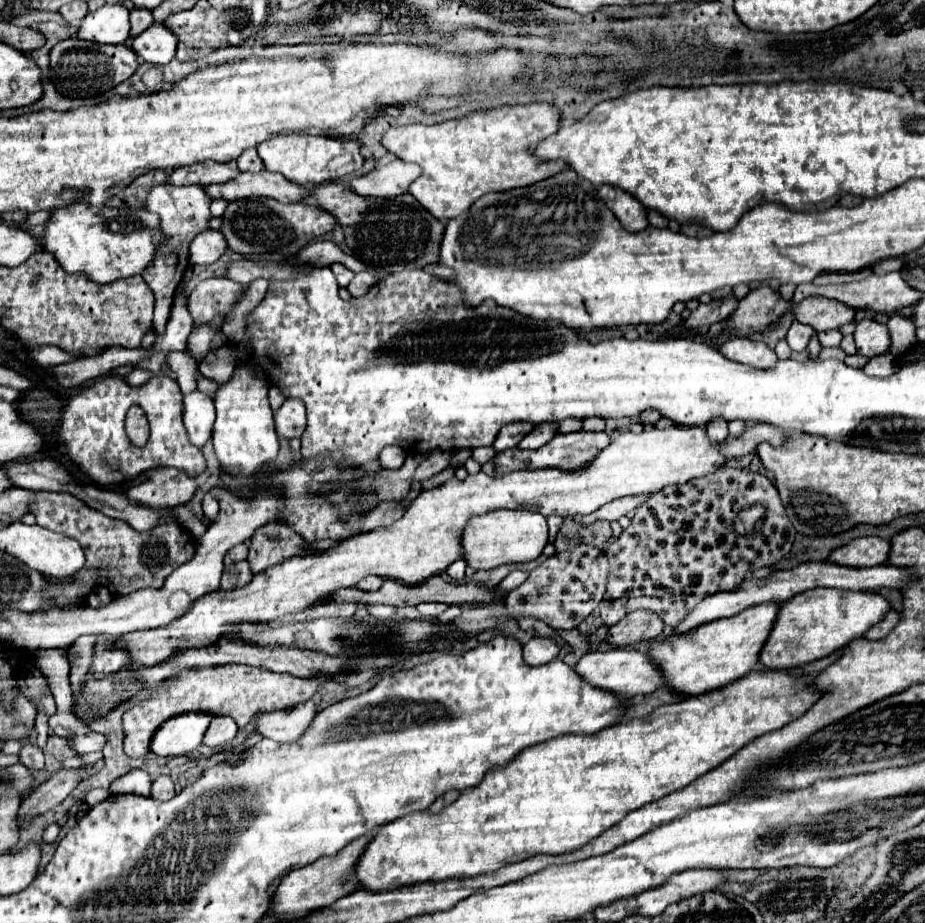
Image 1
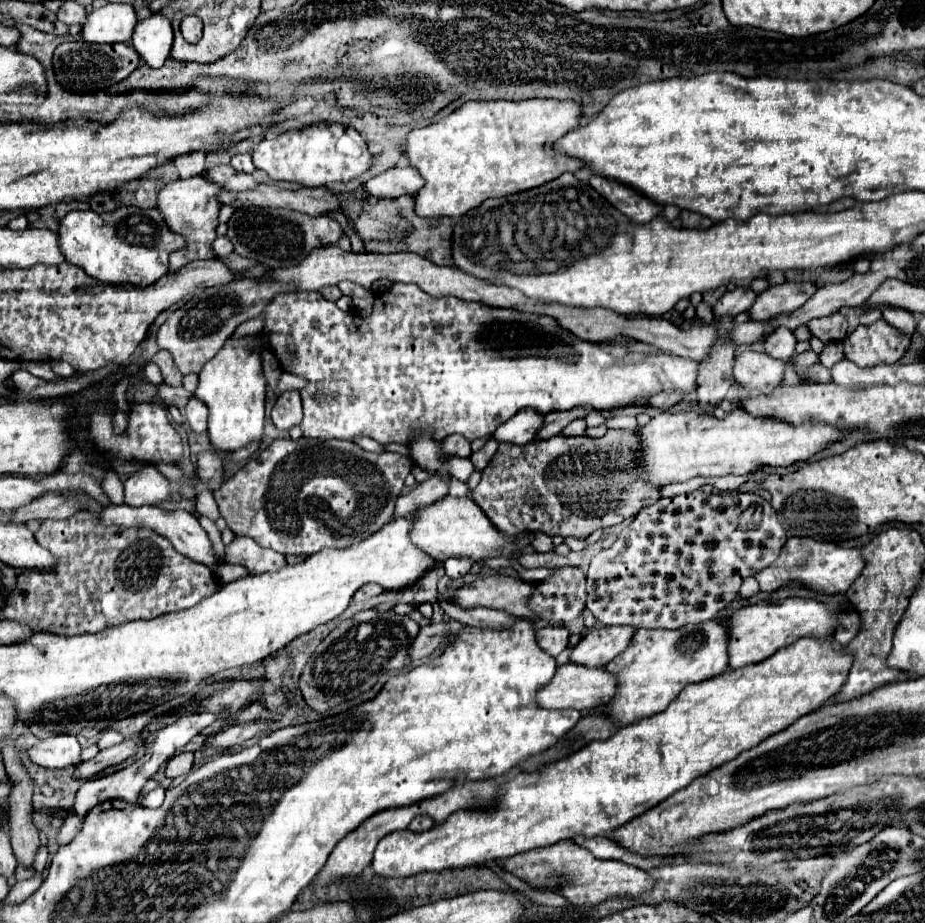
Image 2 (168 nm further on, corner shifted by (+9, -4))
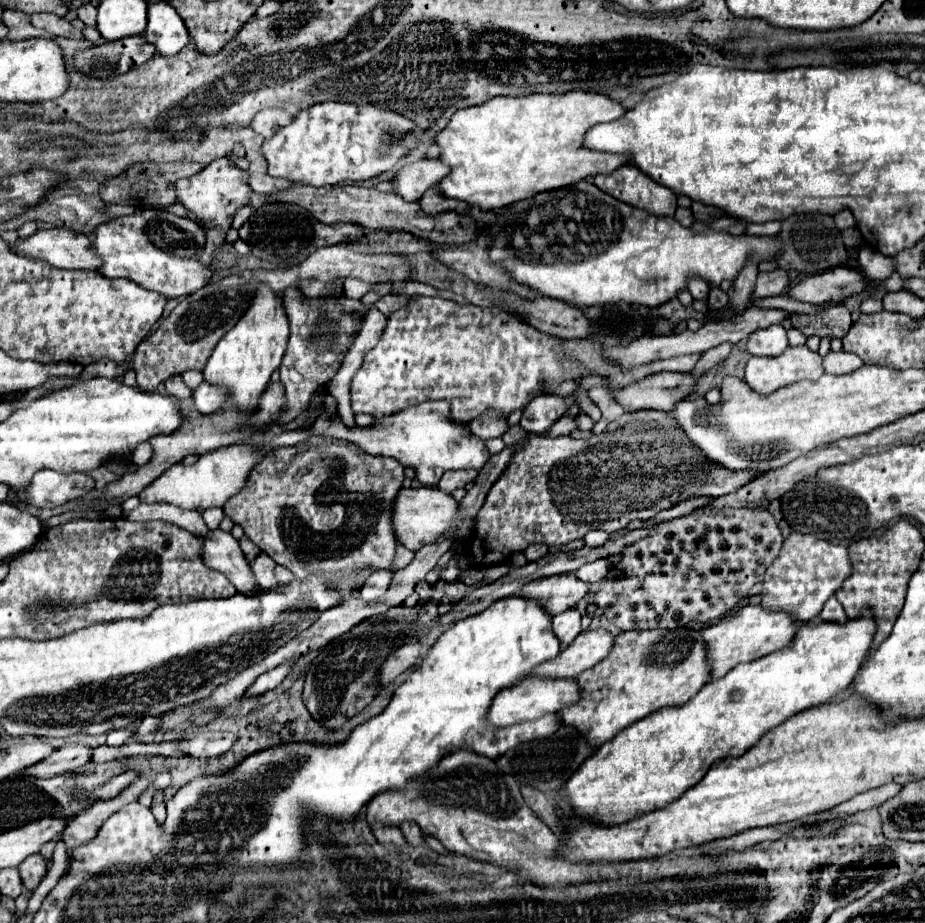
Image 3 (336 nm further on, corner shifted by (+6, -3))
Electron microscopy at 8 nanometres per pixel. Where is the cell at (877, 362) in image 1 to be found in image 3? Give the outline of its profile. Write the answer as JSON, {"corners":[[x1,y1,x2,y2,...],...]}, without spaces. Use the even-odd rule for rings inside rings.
{"corners":[[828,352,824,356,824,370,828,374,848,374,848,372,854,372,856,368,862,366,862,360,856,356,856,354,848,354,848,352]]}

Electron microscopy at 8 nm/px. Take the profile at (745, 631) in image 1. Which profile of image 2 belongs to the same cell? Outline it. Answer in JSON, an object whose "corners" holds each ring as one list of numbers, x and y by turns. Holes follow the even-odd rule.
{"corners":[[715,619,673,631,637,629,629,649,609,663,609,669,621,677,621,693,617,693,617,701,613,701,613,705,605,707,605,713,615,721,621,721,621,725,629,725,665,711,685,685,705,681,729,669,727,647,729,627]]}

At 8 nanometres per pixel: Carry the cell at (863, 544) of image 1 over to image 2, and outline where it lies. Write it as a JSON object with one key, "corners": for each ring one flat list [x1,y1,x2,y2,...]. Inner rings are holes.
{"corners":[[791,537,779,559,761,569,755,579,759,581,761,585,761,591,775,591,779,587,783,587,785,581,789,579,795,579,795,581,805,581,805,585,809,589,815,589,815,591,821,591,821,593,845,593,849,589,849,585,861,575,865,567,865,557,861,553,859,547,851,547,851,549,843,549,843,547,837,547,833,543,819,543,815,539,799,539,799,537]]}

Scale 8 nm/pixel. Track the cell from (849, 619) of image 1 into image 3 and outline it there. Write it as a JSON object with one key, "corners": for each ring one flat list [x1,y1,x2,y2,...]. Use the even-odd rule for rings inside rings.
{"corners":[[760,606,738,608,736,612,724,616,716,624,702,630,702,640,706,644,706,654,708,654,710,678,718,680,726,672,730,672,736,664,758,660,770,652,788,646,798,628,800,624,794,622,786,612,764,612]]}

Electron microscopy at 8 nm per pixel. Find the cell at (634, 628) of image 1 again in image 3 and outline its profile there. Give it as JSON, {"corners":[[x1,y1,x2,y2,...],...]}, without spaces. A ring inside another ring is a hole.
{"corners":[[584,630,576,636,572,644,568,644,556,658,540,664,532,670,532,676,540,678,576,678,584,670,596,666,604,656,608,656,612,648,614,636,604,630]]}

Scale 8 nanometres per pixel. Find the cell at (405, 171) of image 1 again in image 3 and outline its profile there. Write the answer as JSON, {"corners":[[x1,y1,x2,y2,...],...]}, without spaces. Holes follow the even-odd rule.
{"corners":[[420,160,420,162,408,164,394,178,396,192,408,202,418,202,422,194,430,186,438,184,438,180,446,178,448,172,450,172,450,166,442,160]]}

